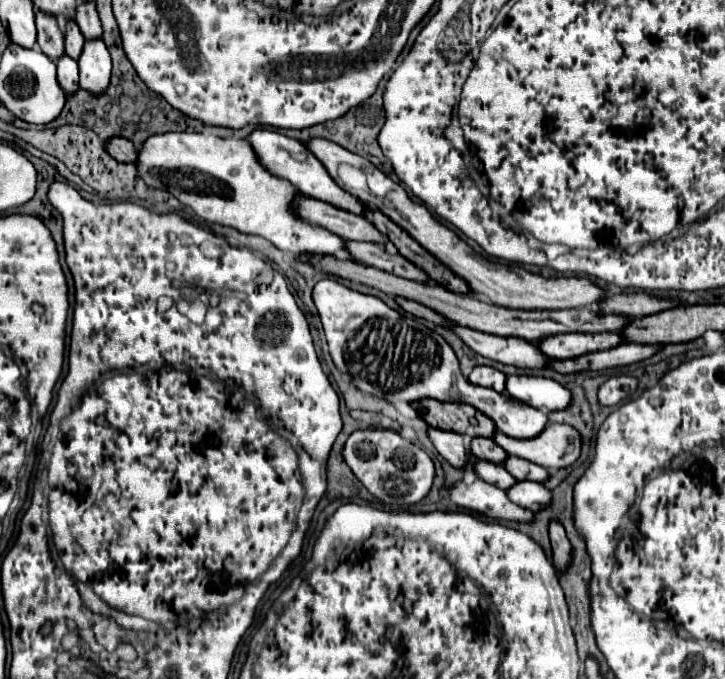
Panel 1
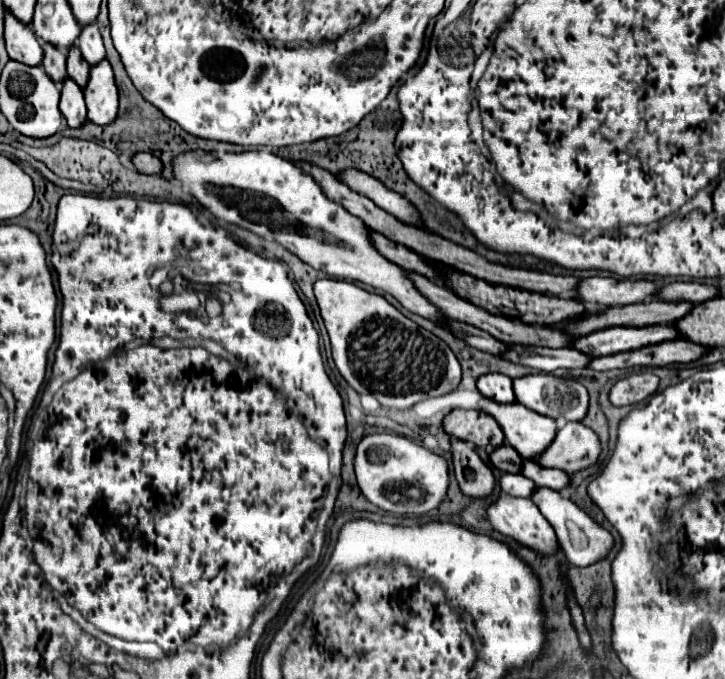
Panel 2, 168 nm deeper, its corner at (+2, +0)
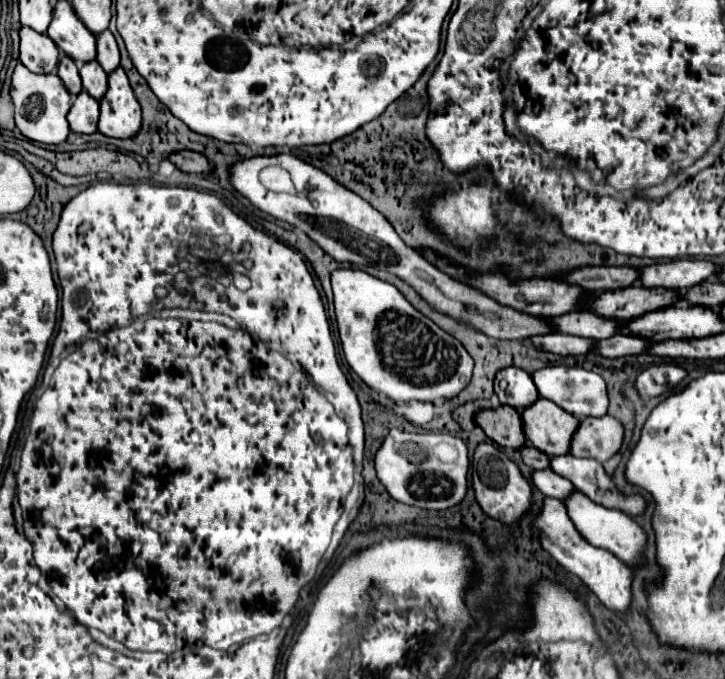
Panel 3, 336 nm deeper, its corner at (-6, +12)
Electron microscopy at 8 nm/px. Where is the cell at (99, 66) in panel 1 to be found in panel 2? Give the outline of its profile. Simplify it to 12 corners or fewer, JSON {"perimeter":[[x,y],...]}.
{"perimeter":[[110,62],[90,68],[88,120],[110,126],[118,88]]}

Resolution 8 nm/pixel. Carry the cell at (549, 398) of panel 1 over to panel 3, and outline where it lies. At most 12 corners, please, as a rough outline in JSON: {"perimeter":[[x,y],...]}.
{"perimeter":[[584,368],[534,372],[542,398],[578,420],[604,416],[606,384]]}

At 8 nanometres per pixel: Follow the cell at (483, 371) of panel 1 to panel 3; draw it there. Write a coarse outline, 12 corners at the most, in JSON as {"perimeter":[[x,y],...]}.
{"perimeter":[[502,368],[494,380],[500,404],[516,410],[538,398],[532,376]]}

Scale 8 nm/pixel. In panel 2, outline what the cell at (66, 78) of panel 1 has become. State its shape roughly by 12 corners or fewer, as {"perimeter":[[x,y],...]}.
{"perimeter":[[74,80],[62,84],[60,112],[70,128],[80,128],[86,104]]}

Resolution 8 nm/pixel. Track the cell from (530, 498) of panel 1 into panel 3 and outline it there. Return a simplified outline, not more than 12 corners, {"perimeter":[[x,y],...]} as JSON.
{"perimeter":[[582,492],[564,500],[582,536],[636,566],[642,528]]}

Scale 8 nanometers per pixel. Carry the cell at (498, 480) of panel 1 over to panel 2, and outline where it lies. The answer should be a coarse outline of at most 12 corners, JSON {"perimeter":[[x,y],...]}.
{"perimeter":[[502,474],[500,486],[510,496],[530,498],[536,484],[526,476]]}

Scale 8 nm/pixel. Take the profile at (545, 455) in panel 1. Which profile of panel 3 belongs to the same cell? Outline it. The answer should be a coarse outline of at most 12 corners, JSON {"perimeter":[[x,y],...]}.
{"perimeter":[[582,418],[570,444],[576,458],[606,462],[620,450],[622,424]]}

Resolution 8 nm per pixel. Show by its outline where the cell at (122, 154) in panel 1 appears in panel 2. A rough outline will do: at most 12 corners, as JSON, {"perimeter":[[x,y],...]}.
{"perimeter":[[138,152],[132,162],[140,174],[160,174],[156,156]]}

